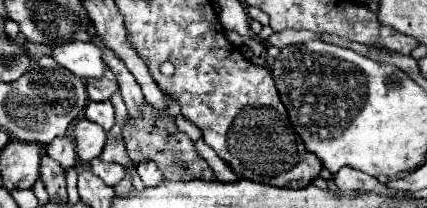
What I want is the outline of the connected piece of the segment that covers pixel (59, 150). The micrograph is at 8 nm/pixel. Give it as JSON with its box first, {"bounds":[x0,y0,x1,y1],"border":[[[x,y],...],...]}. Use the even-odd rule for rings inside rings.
{"bounds":[46,137,76,169],"border":[[[64,137],[64,139],[56,139],[52,141],[48,147],[46,147],[46,153],[56,159],[62,169],[70,169],[76,165],[76,151],[74,151],[74,143],[70,137]]]}

